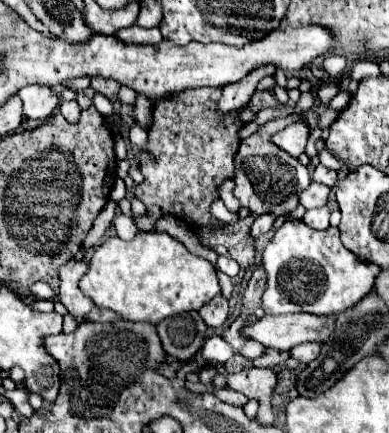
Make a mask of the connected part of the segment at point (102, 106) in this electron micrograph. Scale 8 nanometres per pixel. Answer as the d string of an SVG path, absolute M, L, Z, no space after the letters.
M97 93L93 97L93 105L101 114L114 114L114 108L112 103L101 93Z

